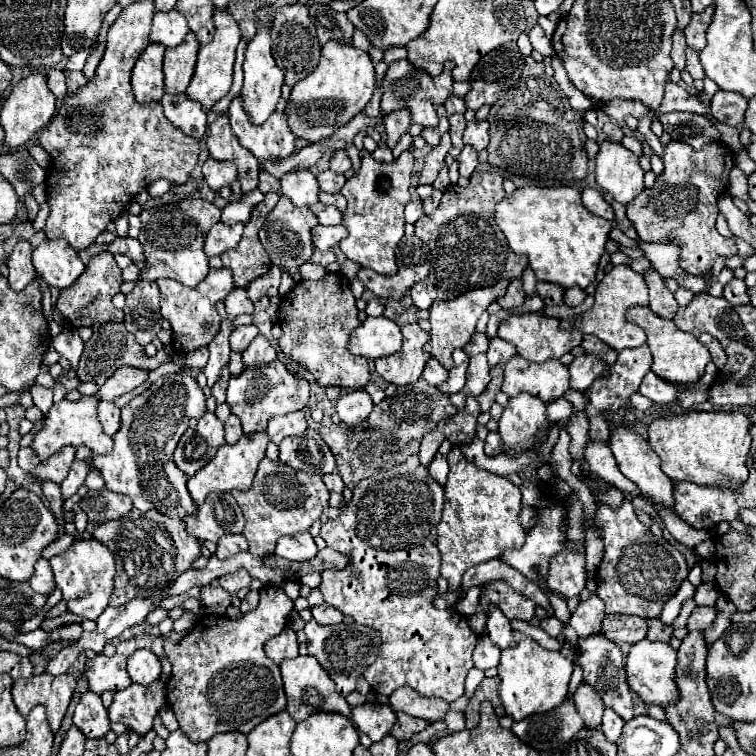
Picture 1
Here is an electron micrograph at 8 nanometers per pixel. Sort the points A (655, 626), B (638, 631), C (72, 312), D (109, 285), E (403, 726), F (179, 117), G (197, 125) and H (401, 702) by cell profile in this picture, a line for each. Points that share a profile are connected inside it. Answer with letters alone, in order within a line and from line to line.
A
B
C D
E
F G
H

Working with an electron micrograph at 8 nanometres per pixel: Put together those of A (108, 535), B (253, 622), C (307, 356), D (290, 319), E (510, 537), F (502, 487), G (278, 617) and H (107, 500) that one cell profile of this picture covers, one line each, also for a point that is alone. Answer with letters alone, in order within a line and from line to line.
A
B G
C D
E F
H

